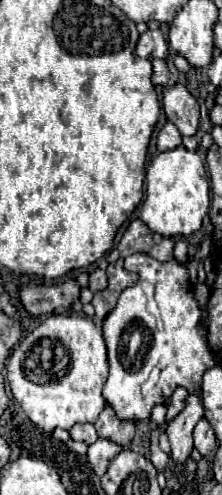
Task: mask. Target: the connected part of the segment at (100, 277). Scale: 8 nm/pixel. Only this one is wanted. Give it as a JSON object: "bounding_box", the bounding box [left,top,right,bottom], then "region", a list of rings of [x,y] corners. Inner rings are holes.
{"bounding_box":[88,268,108,292],"region":[[[96,268],[96,270],[90,274],[90,286],[88,286],[88,288],[90,288],[92,292],[102,292],[106,286],[108,286],[106,272],[100,270],[100,268]]]}

